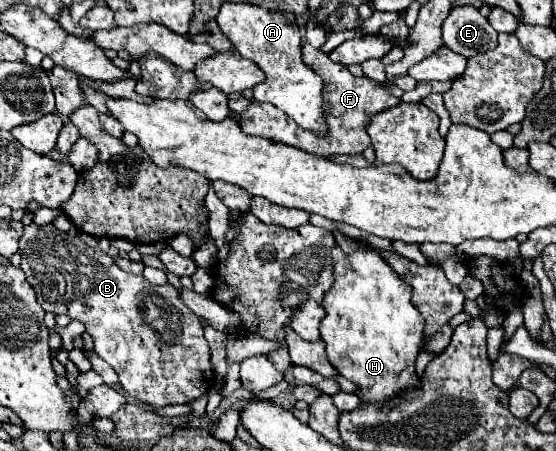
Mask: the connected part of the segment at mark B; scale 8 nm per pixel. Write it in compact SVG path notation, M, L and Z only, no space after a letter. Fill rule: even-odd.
M27 224L23 228L23 236L19 238L19 252L21 270L25 272L27 282L37 292L37 302L47 312L67 314L69 318L85 324L95 342L95 354L117 372L119 384L131 398L151 406L189 404L213 386L215 374L211 368L211 350L203 336L203 326L199 324L199 318L179 300L177 288L173 288L171 284L153 286L143 276L133 276L119 270L115 260L101 248L85 248L79 236L63 232L53 224ZM155 318L159 318L159 330L151 326L151 320Z

